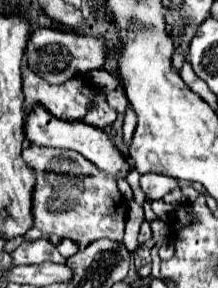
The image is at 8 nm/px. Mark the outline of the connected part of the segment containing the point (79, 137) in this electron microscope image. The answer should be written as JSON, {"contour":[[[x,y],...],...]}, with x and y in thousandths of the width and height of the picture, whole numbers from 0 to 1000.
{"contour":[[[147,375],[147,389],[119,396],[119,424],[110,424],[110,472],[119,486],[138,486],[138,500],[156,507],[229,507],[229,514],[303,514],[303,521],[349,521],[376,542],[394,542],[404,556],[422,556],[468,597],[486,597],[495,611],[578,611],[587,597],[587,563],[569,556],[569,542],[541,528],[541,514],[514,500],[514,486],[477,465],[477,451],[422,444],[413,431],[358,417],[358,424],[312,424],[312,417],[257,417],[211,375]]]}

